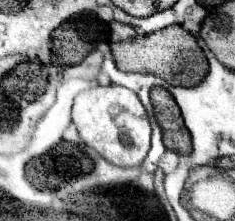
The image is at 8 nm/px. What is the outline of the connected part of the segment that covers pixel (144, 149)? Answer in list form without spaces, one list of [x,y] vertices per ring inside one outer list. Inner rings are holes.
[[[95,86],[81,92],[73,104],[73,124],[87,146],[115,166],[141,166],[151,144],[151,124],[139,96],[125,86]]]

